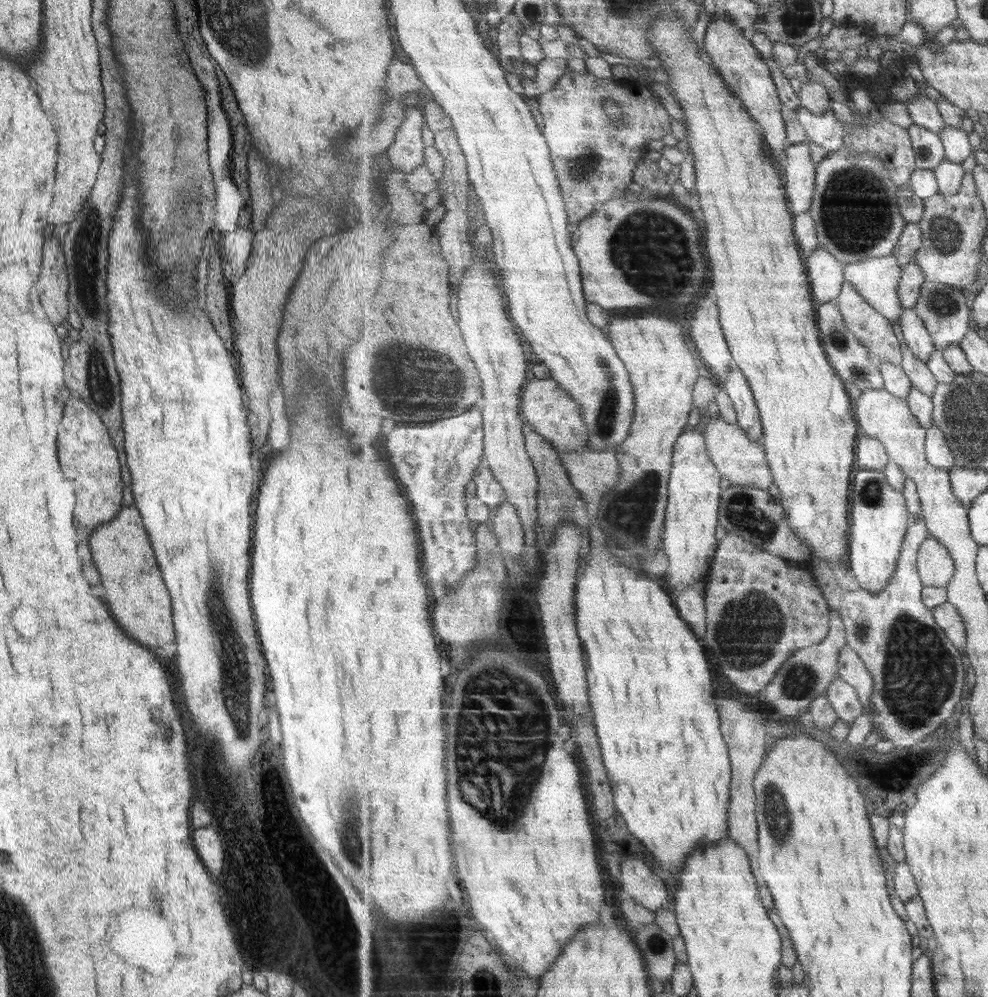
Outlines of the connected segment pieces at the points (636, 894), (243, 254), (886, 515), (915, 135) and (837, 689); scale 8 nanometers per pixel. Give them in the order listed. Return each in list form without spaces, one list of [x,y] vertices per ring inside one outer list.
[[[627,858],[621,868],[623,890],[631,894],[635,902],[657,913],[660,908],[672,906],[665,882],[639,858]]]
[[[237,228],[218,235],[222,248],[225,248],[225,258],[229,262],[231,274],[235,278],[241,276],[245,270],[251,252],[252,233],[252,230]]]
[[[859,469],[853,478],[850,507],[849,570],[862,588],[881,592],[898,569],[898,560],[911,527],[911,514],[901,491],[895,490],[884,471]]]
[[[914,123],[908,131],[916,152],[916,163],[919,169],[933,171],[947,160],[944,142],[940,134]]]
[[[841,675],[831,683],[826,695],[831,701],[838,718],[850,725],[864,714],[863,701],[859,698],[854,685]]]

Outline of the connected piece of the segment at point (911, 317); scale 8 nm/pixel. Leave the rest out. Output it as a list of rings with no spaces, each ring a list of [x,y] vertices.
[[[914,308],[904,310],[900,319],[900,327],[903,340],[915,353],[915,358],[919,358],[921,362],[929,362],[930,357],[937,350],[936,344]]]

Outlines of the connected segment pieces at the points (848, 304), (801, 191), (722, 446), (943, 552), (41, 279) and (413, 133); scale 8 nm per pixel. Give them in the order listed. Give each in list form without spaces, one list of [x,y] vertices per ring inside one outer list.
[[[845,281],[842,286],[842,294],[836,299],[837,306],[843,314],[843,320],[845,320],[845,326],[849,329],[851,334],[855,334],[855,338],[859,342],[863,343],[869,350],[871,360],[879,365],[895,364],[895,366],[903,365],[903,352],[901,352],[901,342],[899,338],[895,336],[893,332],[893,325],[889,321],[889,318],[881,315],[881,312],[875,310],[866,299],[863,298],[856,286],[849,281]]]
[[[807,142],[797,143],[786,149],[786,166],[784,177],[787,179],[787,194],[790,194],[791,210],[796,215],[809,213],[814,201],[816,191],[817,163],[811,160],[811,150]]]
[[[721,416],[717,419],[711,418],[703,430],[703,436],[705,436],[710,457],[722,472],[722,476],[731,484],[759,487],[766,491],[773,486],[775,479],[766,457],[766,450],[762,444],[753,442],[743,431],[743,427],[727,422]]]
[[[927,537],[918,552],[918,571],[924,586],[949,586],[955,569],[948,548],[939,539]]]
[[[53,235],[45,239],[42,246],[36,289],[41,309],[51,325],[65,326],[70,307],[67,299],[68,274],[61,247]]]
[[[419,105],[409,107],[403,124],[398,128],[393,144],[387,150],[390,165],[405,174],[411,174],[424,164],[423,124],[426,118]]]

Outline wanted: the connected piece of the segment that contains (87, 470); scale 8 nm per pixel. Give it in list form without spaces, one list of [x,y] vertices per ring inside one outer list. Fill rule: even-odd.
[[[70,391],[64,404],[63,418],[57,426],[56,434],[57,456],[61,472],[68,481],[77,482],[77,486],[83,488],[83,498],[81,498],[81,492],[75,494],[77,500],[75,500],[75,510],[73,510],[73,518],[77,522],[75,524],[75,530],[77,530],[76,548],[79,550],[79,564],[81,564],[81,572],[83,572],[87,584],[97,586],[99,574],[97,574],[93,560],[89,556],[88,537],[96,526],[115,518],[115,515],[123,507],[121,488],[124,484],[120,475],[118,456],[100,418],[76,394],[72,394]],[[83,516],[85,516],[85,524],[83,524]]]

